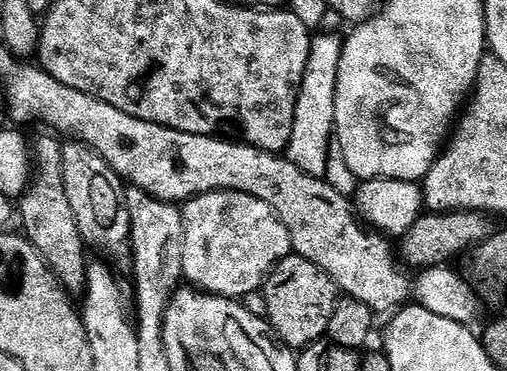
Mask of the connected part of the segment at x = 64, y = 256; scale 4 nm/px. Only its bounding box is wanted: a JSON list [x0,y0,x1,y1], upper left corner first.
[17,138,89,292]

